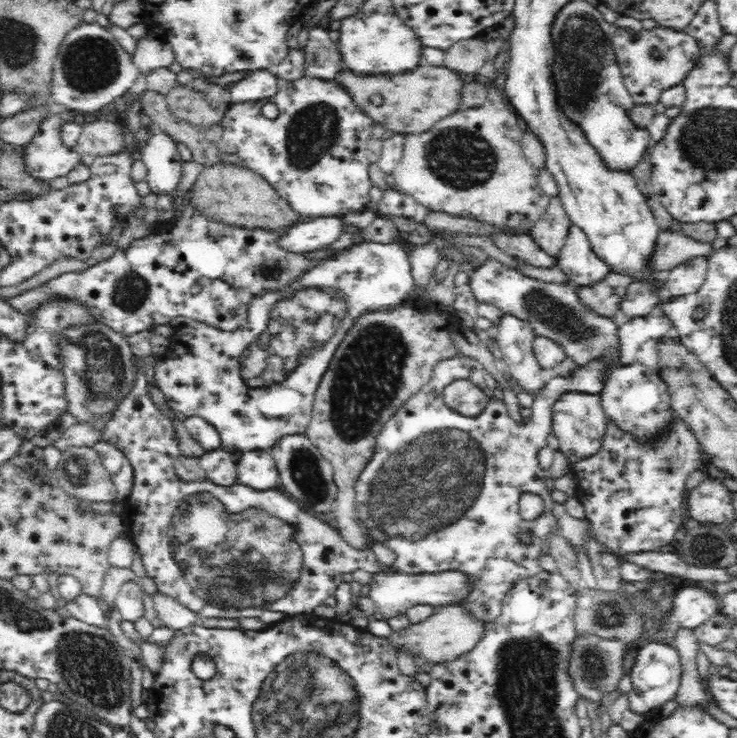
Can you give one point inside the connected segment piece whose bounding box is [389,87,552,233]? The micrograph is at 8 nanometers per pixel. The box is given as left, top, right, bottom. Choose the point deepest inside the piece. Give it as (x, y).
(471, 165)

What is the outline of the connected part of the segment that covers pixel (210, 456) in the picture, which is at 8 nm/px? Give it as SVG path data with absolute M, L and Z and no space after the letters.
M224 449L204 451L197 459L208 480L220 486L230 486L237 482L236 461Z

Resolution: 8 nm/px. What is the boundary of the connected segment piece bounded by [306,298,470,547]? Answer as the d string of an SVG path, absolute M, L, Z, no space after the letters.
M406 298L393 305L360 311L351 320L342 340L339 340L338 348L318 382L311 412L312 422L306 435L314 441L321 456L331 464L337 491L330 512L330 516L336 516L336 520L331 521L350 545L370 546L363 535L357 512L357 483L374 456L376 438L382 426L397 414L396 410L400 406L404 406L408 399L433 380L434 370L439 363L464 356L460 345L456 345L456 338L462 338L467 329L470 327L466 326L454 310L444 309L434 300L416 301L414 298Z

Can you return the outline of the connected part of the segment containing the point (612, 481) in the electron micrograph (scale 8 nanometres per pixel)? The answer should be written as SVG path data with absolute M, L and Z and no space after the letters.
M672 407L666 420L654 432L641 435L627 432L608 419L598 452L572 462L571 471L578 485L575 497L584 506L584 516L590 525L592 538L610 548L614 556L664 551L674 545L673 536L682 526L686 482L692 472L702 471L709 462L708 454L702 450L702 444L692 429L689 422L674 412Z

